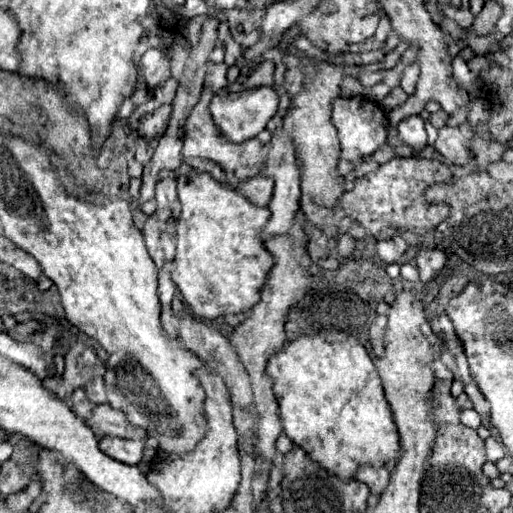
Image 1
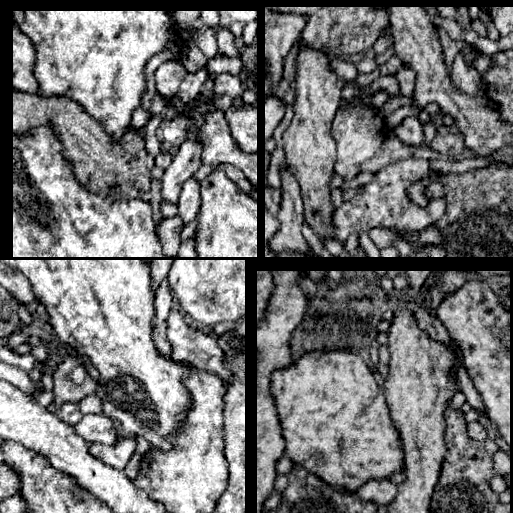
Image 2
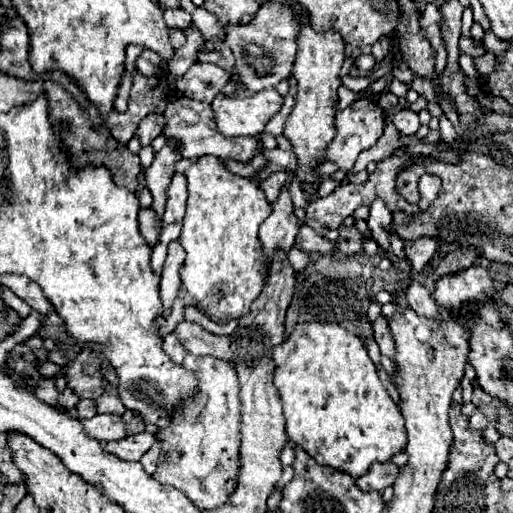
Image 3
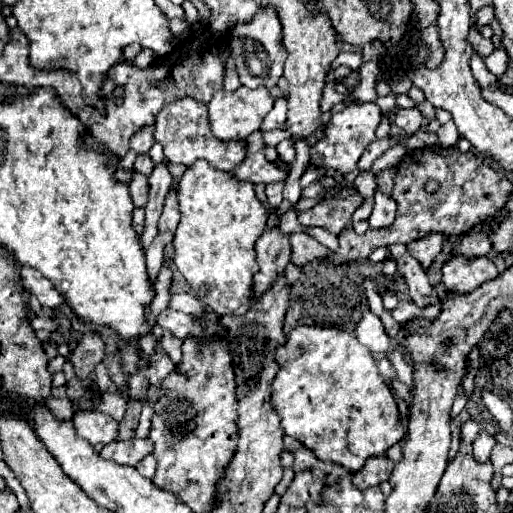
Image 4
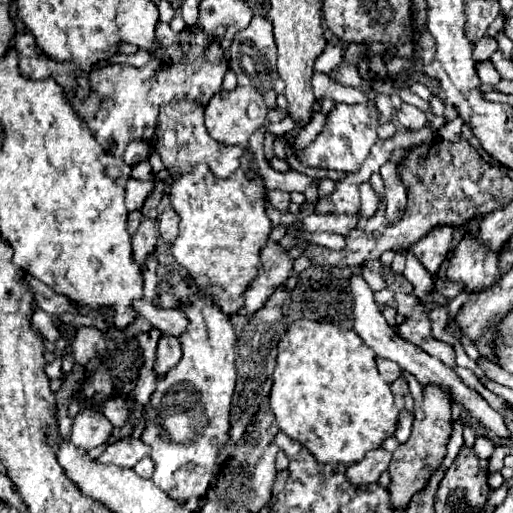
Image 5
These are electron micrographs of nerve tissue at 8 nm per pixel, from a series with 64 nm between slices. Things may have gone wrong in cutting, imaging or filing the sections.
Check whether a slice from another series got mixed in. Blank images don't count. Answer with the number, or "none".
none

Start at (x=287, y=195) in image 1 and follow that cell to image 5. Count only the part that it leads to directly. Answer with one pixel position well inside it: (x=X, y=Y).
(x=277, y=265)

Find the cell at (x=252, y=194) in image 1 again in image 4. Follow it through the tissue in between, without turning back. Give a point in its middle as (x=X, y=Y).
(x=275, y=191)

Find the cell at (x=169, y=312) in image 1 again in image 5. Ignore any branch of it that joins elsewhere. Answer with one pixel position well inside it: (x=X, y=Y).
(x=169, y=353)

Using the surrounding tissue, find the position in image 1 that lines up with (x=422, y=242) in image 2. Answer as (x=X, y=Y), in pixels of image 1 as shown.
(x=422, y=241)

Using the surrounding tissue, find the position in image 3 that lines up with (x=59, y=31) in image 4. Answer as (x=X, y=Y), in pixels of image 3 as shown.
(x=63, y=24)

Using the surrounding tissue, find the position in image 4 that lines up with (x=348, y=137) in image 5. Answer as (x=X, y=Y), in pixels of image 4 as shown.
(x=345, y=136)

